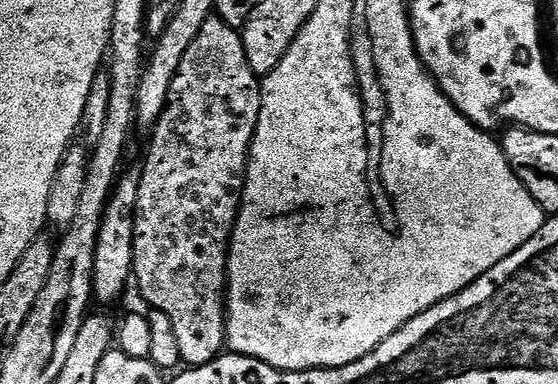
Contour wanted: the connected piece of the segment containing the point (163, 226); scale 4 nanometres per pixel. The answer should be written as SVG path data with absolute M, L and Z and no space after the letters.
M212 17L208 21L204 21L204 25L200 29L196 41L192 41L192 45L184 52L184 57L180 61L180 69L176 69L176 77L172 81L172 89L168 89L168 101L164 113L160 116L157 123L152 128L154 136L150 139L150 152L146 155L146 164L140 167L142 176L140 177L140 193L136 201L136 209L134 210L134 269L132 272L133 282L138 283L138 291L144 298L150 302L149 306L160 313L168 313L168 317L172 321L172 329L176 329L176 342L180 345L180 357L182 363L187 368L199 367L200 365L208 365L213 359L217 359L219 355L223 354L226 347L226 260L230 254L230 235L234 231L234 222L238 219L238 209L242 206L242 190L246 188L246 163L250 159L250 143L254 139L254 130L258 124L260 117L260 105L262 104L262 85L259 76L255 75L254 70L248 65L248 57L244 53L244 45L242 44L242 37L237 27L230 27L223 19Z

